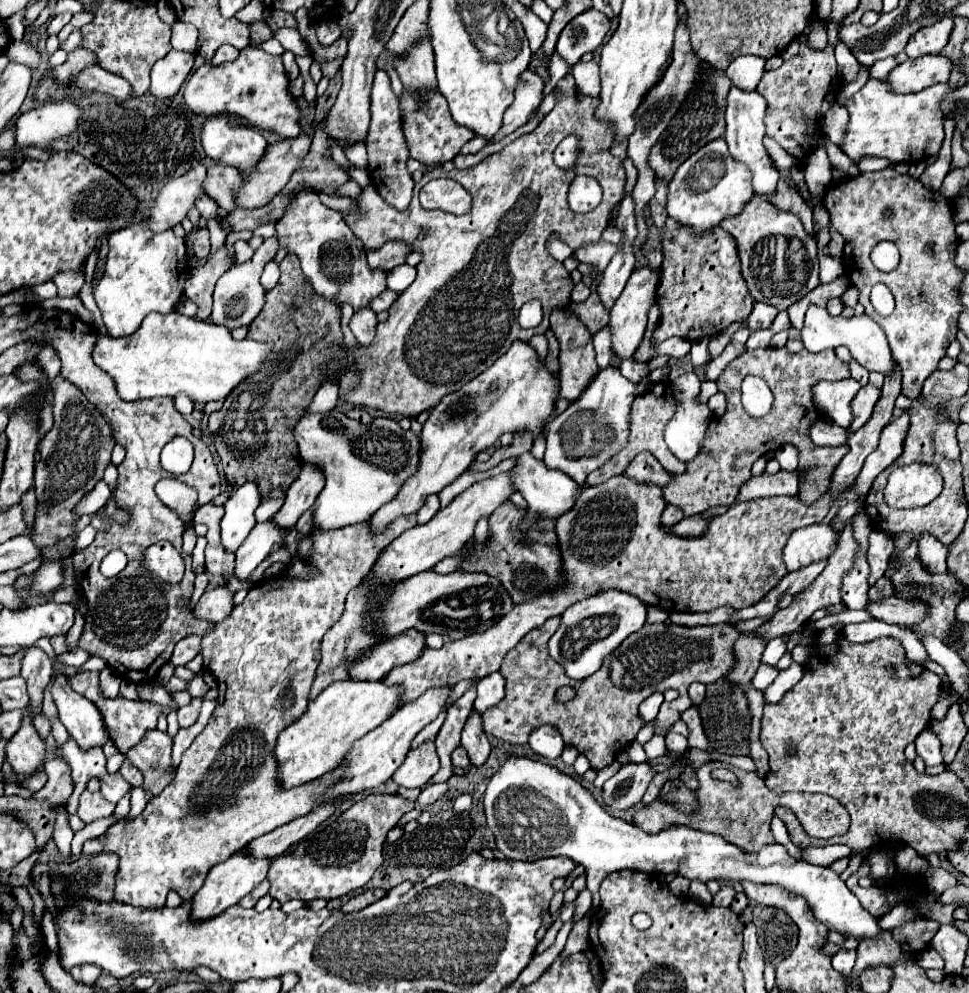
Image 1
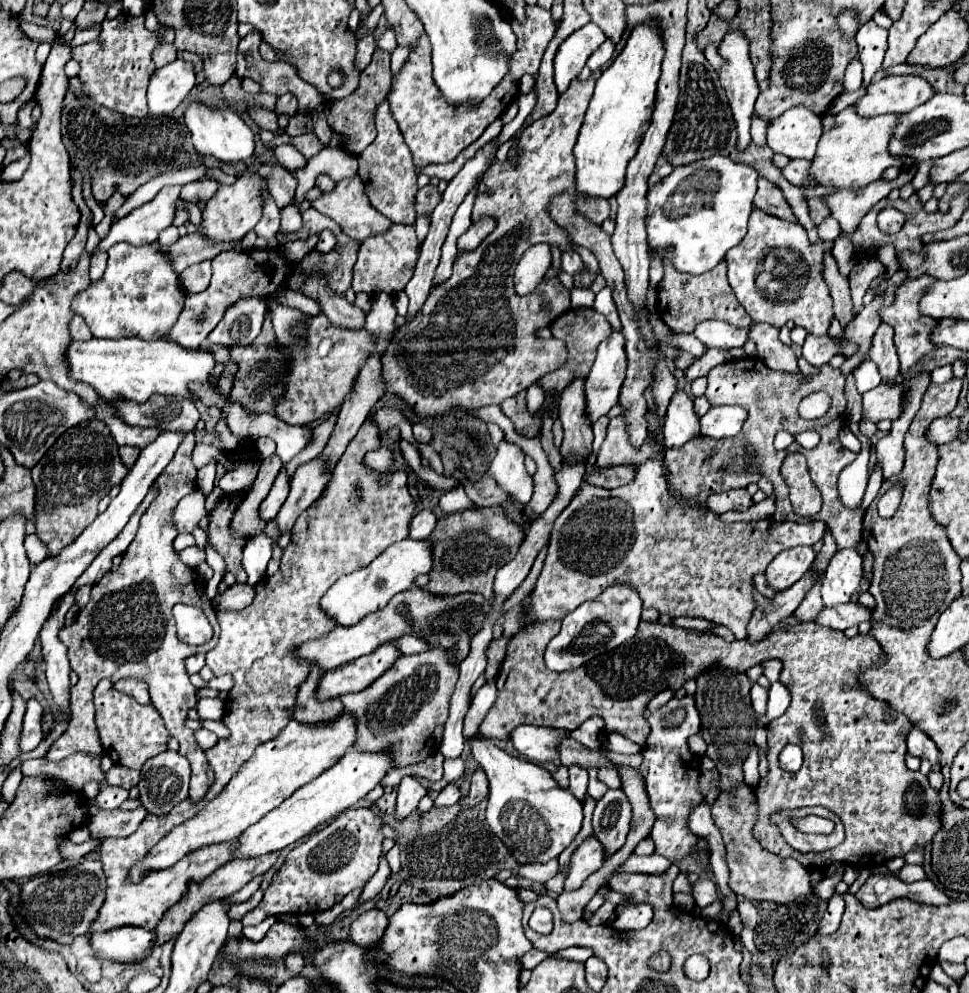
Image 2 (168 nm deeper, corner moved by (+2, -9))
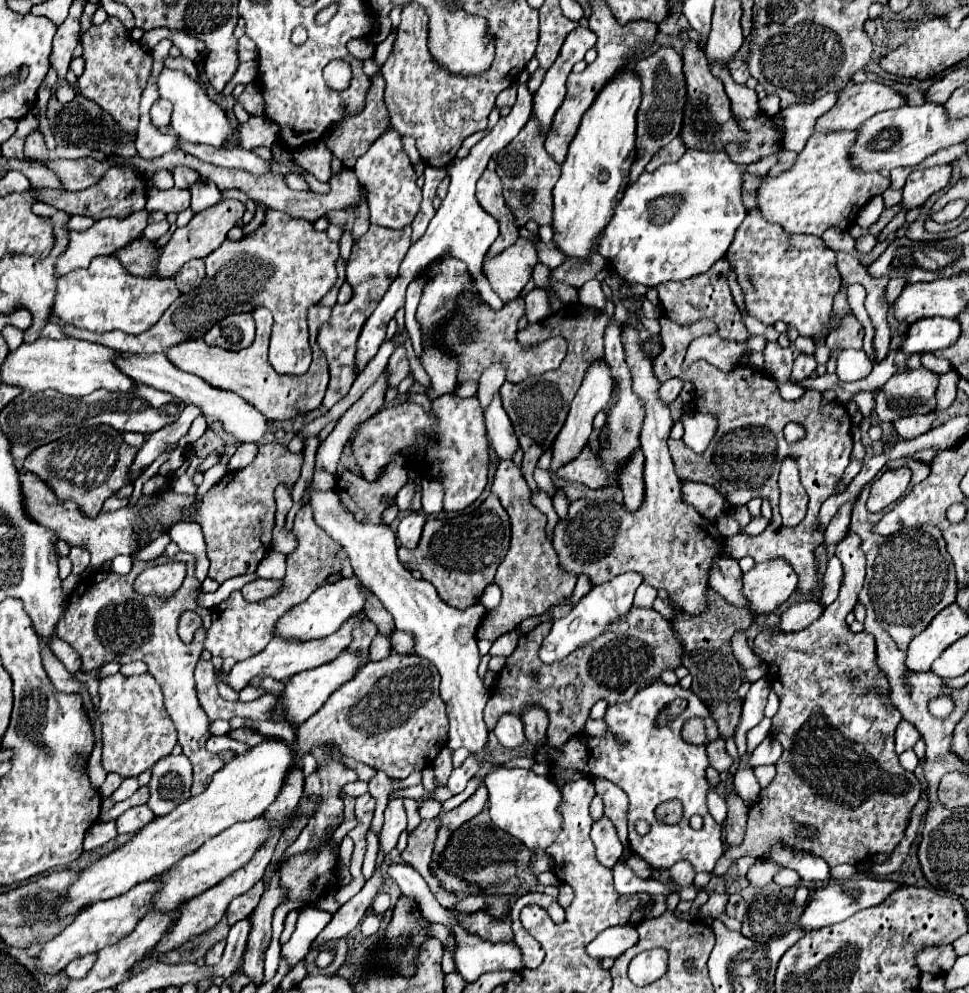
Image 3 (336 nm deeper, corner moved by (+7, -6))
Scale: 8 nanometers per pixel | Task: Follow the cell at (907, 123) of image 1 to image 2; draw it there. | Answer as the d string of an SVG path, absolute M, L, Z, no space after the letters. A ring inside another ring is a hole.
M853 106L845 108L835 116L835 124L831 130L823 130L815 158L809 168L809 182L811 188L805 190L805 200L809 204L811 220L815 226L819 226L827 216L831 216L831 210L823 202L825 196L833 194L835 190L859 190L865 188L869 182L875 182L881 178L883 170L889 166L897 166L901 170L909 168L913 160L909 158L893 158L887 152L887 144L891 138L891 132L897 122L897 114L883 114L873 118L861 118Z

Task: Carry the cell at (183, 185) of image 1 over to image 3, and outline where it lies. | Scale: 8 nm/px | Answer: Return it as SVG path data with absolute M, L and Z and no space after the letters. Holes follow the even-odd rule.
M142 209L142 211L136 211L136 215L128 215L124 219L100 219L90 229L82 231L82 233L72 231L68 249L56 261L56 275L66 275L74 269L88 267L92 257L96 257L96 255L112 255L112 253L124 249L128 243L132 243L134 239L138 239L144 233L146 225L148 225L148 211Z

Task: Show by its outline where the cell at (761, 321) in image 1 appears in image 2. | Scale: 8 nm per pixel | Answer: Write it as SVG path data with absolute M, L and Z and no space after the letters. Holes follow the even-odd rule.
M753 324L749 332L749 340L755 340L759 358L773 370L783 372L799 372L797 358L789 346L779 340L779 330L769 324Z

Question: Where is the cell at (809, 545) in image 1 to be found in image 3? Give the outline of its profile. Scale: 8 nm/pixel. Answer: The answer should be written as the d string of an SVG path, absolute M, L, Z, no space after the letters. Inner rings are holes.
M768 559L762 563L756 563L748 573L744 573L744 595L750 601L750 611L752 613L770 613L778 605L782 605L792 591L798 585L798 575L792 569L792 565L786 559Z

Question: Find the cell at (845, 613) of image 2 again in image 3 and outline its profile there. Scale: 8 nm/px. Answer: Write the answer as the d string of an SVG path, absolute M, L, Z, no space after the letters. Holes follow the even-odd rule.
M820 601L796 603L782 615L780 629L782 631L802 631L812 621L816 621L822 613L824 613L824 605Z

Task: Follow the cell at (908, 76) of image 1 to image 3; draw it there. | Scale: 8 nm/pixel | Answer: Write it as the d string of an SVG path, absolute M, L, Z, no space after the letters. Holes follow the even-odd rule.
M866 81L840 91L838 103L816 121L816 131L858 129L872 115L906 105L906 97L884 83Z

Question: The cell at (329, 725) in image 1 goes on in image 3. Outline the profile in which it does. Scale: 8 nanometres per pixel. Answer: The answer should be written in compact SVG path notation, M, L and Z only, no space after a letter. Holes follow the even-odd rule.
M270 737L250 747L246 753L236 755L220 771L216 771L206 791L180 803L172 813L156 817L132 841L114 849L100 861L92 863L68 889L68 899L60 905L58 915L78 913L82 907L98 899L122 895L136 883L142 883L168 871L168 867L176 865L184 855L198 851L200 845L212 839L212 835L218 835L220 831L232 827L238 821L248 821L256 815L262 815L282 791L284 781L294 767L294 761L294 751L284 739L278 737Z

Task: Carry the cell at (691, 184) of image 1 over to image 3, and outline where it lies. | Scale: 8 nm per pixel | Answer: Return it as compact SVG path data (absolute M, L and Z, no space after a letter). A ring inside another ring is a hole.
M686 151L676 163L662 165L654 173L642 173L614 207L614 215L600 241L602 257L622 275L624 281L646 287L656 287L666 281L684 281L706 273L726 255L736 229L746 217L746 209L742 205L742 185L748 167L750 165L734 163L724 151Z

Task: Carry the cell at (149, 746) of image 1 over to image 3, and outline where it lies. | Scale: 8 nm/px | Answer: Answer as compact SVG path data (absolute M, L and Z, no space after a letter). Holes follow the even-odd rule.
M166 755L152 765L152 779L148 783L150 811L160 817L190 799L192 765L186 755Z

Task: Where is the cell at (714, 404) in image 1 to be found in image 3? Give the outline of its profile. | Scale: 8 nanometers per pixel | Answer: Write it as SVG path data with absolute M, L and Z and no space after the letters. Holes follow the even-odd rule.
M688 413L682 417L682 425L684 425L684 443L696 451L702 453L708 443L712 441L716 427L718 427L718 417L714 413Z

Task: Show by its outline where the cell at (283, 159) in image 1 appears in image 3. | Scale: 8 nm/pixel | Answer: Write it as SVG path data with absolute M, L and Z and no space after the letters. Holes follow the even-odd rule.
M222 199L218 201L216 205L196 213L192 217L192 221L186 225L186 227L178 227L170 241L162 247L162 255L158 259L158 267L156 267L156 275L158 277L174 277L176 271L190 259L204 259L206 255L210 255L214 249L218 249L224 239L226 239L226 233L236 227L242 217L246 213L246 205L242 201L236 201L236 199Z

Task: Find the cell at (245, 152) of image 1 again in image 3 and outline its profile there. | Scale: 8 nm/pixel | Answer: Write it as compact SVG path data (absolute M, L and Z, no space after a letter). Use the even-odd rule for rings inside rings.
M164 67L160 77L158 77L158 89L160 89L160 97L168 99L174 107L174 111L172 111L172 129L182 141L214 145L218 149L226 147L226 143L232 141L232 137L236 133L236 127L230 123L224 109L218 103L214 103L202 91L202 87L196 81L192 81L186 73L172 71L172 69Z

